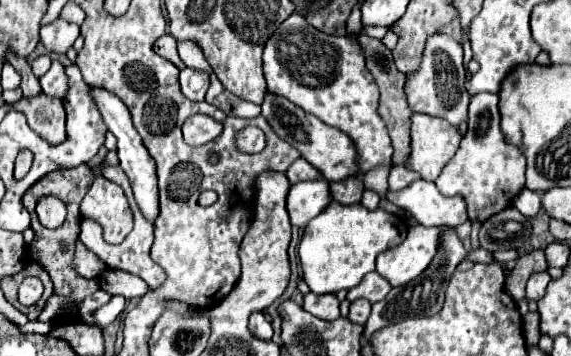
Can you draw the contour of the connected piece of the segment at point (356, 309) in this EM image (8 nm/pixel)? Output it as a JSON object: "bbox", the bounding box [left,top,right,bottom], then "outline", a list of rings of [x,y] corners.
{"bbox":[349,299,371,325],"outline":[[[357,299],[349,307],[349,319],[357,325],[365,325],[367,317],[369,317],[369,311],[371,311],[371,303],[365,303],[363,299]]]}

